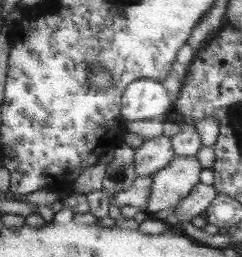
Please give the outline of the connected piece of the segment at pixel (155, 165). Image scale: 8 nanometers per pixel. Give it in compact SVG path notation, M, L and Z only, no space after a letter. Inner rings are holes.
M161 136L145 140L136 149L135 166L138 176L150 176L169 166L176 157L171 138Z

